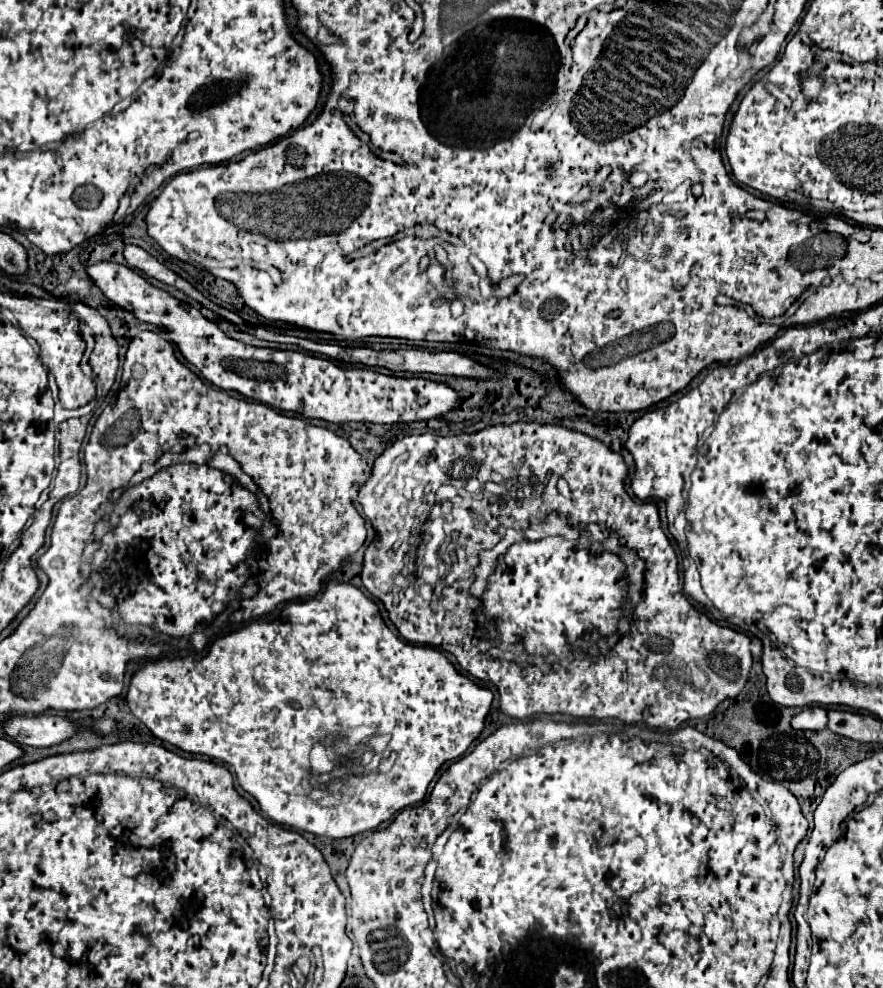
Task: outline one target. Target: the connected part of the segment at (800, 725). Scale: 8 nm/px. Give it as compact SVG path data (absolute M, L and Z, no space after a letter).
M822 706L804 708L800 714L792 718L792 726L796 730L824 730L828 724L828 710Z

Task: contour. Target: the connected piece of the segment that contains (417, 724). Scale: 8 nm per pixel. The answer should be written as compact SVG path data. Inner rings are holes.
M332 580L318 596L306 600L306 602L296 602L290 604L282 610L280 620L274 622L252 622L228 636L218 638L208 654L202 660L192 660L192 658L160 658L156 662L148 662L144 664L130 680L130 688L128 688L128 706L132 710L132 714L142 720L156 738L164 740L166 744L172 744L176 748L182 748L186 752L194 752L194 754L204 754L208 758L216 758L226 762L236 778L238 784L252 794L262 812L272 818L278 824L286 824L292 828L302 828L304 832L316 834L316 836L328 836L328 838L346 838L346 836L354 836L366 830L374 830L378 828L378 824L382 824L384 820L392 818L400 808L418 804L424 800L428 784L432 782L434 774L438 772L438 768L448 762L454 760L458 756L462 756L466 752L466 748L472 744L472 740L476 740L484 728L484 718L490 710L492 704L492 692L488 688L480 688L478 684L474 684L470 678L466 678L464 674L460 674L450 660L440 654L434 648L428 646L416 646L406 642L404 638L396 636L392 630L386 628L386 624L380 618L378 606L366 598L358 588L344 584L344 582L336 582ZM356 726L372 726L376 732L380 734L390 734L390 748L392 752L396 752L396 760L392 764L392 768L388 772L370 772L370 774L360 774L360 776L346 776L342 780L330 782L332 786L326 786L328 790L316 790L316 786L312 786L312 776L310 776L310 748L312 742L318 740L322 734L332 732L332 730L348 730L348 728L356 728Z

